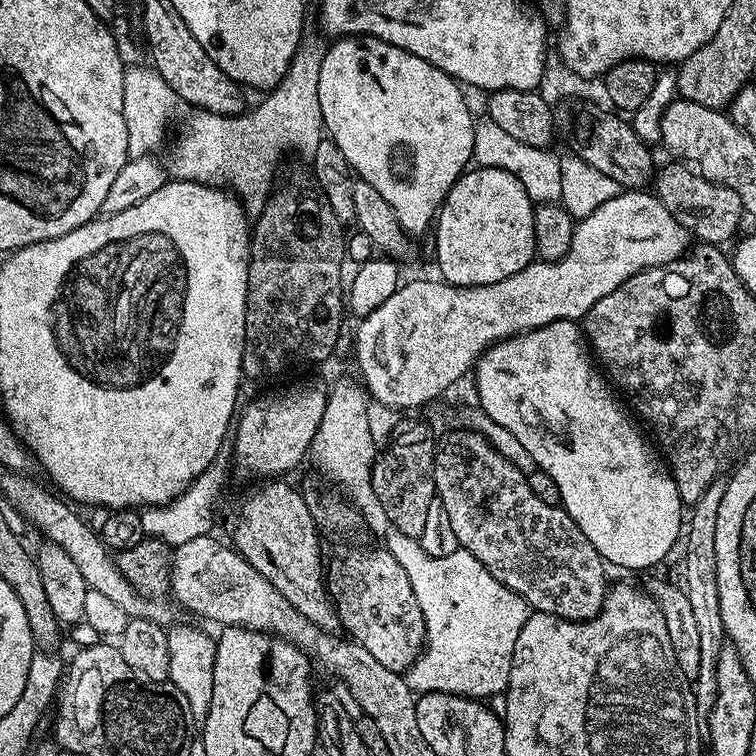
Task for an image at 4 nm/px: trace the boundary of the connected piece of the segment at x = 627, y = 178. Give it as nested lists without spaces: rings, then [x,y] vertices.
[[[591,106],[584,109],[577,116],[574,124],[574,138],[578,146],[576,148],[578,155],[592,168],[596,168],[604,176],[618,182],[623,189],[640,190],[647,187],[655,169],[649,145],[638,138],[627,119],[615,113],[600,112]]]

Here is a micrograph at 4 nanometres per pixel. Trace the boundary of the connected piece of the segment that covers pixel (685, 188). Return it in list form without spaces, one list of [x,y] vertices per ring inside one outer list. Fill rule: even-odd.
[[[678,160],[671,162],[655,175],[655,195],[674,214],[676,221],[695,237],[697,235],[701,243],[724,245],[724,242],[733,238],[744,219],[741,198],[729,187],[710,182],[687,163]]]

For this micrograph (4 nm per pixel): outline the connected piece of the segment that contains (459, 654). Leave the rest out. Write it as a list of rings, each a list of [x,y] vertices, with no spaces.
[[[391,527],[382,537],[383,547],[406,570],[406,578],[410,578],[410,586],[414,586],[414,598],[418,598],[418,606],[422,606],[422,618],[426,622],[426,651],[421,653],[415,664],[408,669],[406,679],[412,691],[417,694],[425,692],[445,692],[455,696],[469,698],[485,698],[508,691],[510,670],[514,658],[514,642],[518,642],[518,634],[522,634],[522,626],[528,621],[530,609],[527,602],[518,594],[514,594],[498,578],[494,578],[474,558],[474,554],[459,550],[446,558],[434,558],[422,550],[419,539],[402,534]]]

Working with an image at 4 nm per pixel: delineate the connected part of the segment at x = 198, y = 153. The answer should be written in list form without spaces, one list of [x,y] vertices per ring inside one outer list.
[[[292,60],[288,72],[279,84],[267,93],[268,96],[256,109],[245,110],[239,116],[219,116],[210,114],[201,108],[187,104],[151,66],[136,64],[125,67],[122,82],[122,110],[126,118],[126,138],[129,157],[152,156],[164,148],[168,140],[168,131],[172,128],[172,141],[168,144],[168,164],[166,172],[177,180],[189,180],[195,184],[207,184],[217,190],[228,189],[234,193],[245,213],[249,217],[259,216],[264,203],[274,191],[272,179],[276,176],[276,167],[287,152],[297,152],[300,156],[311,158],[325,135],[322,106],[318,106],[318,74],[322,64],[316,60]]]

